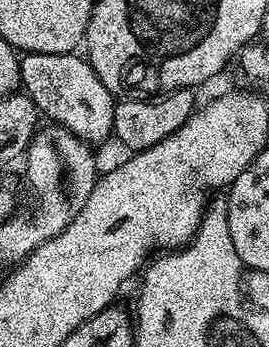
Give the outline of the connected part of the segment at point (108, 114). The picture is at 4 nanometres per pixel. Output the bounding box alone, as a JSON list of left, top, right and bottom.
[21,53,116,145]

